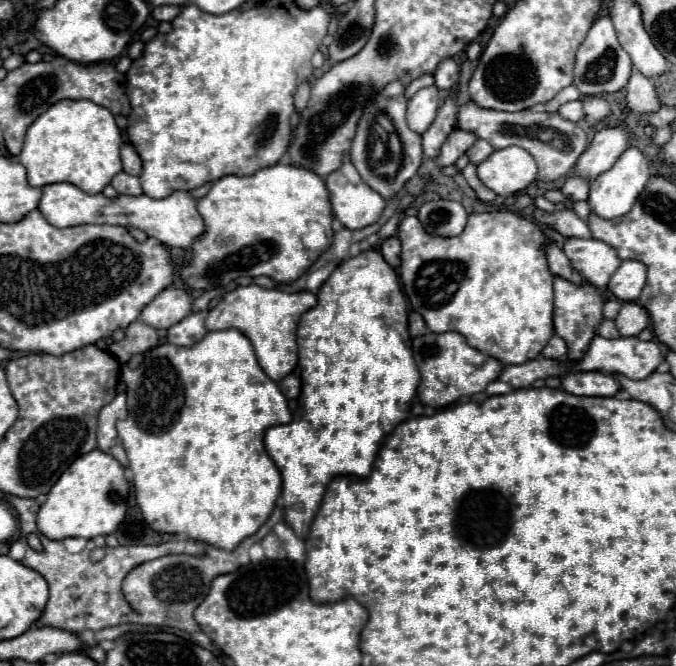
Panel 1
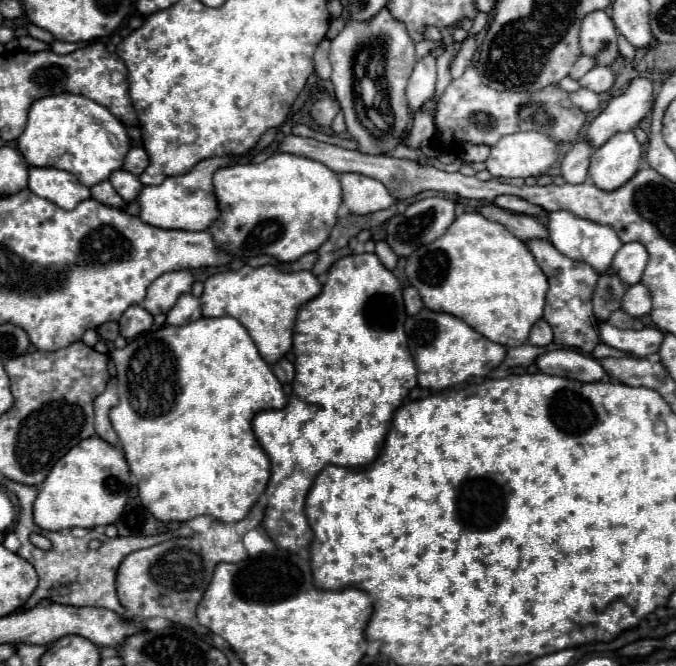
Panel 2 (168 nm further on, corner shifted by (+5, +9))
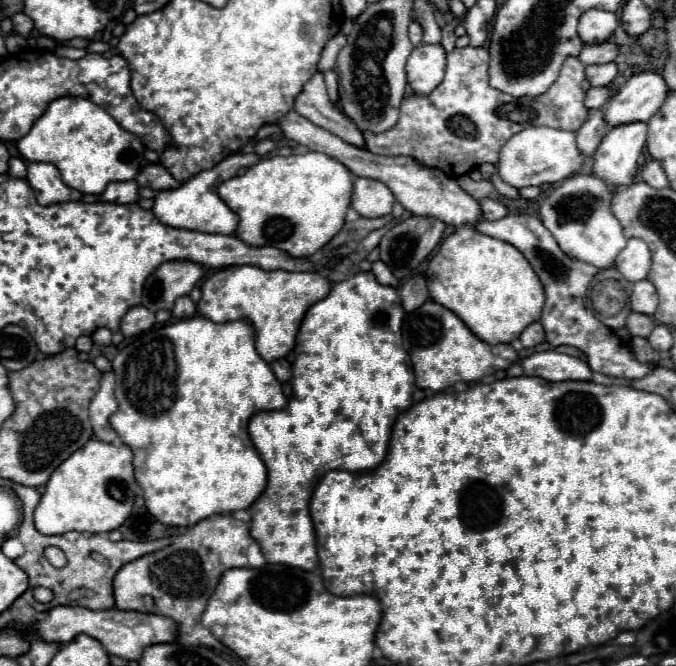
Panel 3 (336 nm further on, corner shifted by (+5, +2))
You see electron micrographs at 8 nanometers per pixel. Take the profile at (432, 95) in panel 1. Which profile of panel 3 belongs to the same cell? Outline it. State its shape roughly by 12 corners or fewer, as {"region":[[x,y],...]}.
{"region":[[417,45],[407,59],[413,93],[431,93],[445,75],[441,45]]}

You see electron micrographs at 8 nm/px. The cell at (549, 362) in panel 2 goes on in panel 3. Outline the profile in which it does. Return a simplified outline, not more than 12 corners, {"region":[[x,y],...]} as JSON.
{"region":[[549,351],[521,359],[525,375],[589,381],[585,361]]}

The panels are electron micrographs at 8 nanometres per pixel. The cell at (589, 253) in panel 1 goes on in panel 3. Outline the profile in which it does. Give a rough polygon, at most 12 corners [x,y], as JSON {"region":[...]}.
{"region":[[585,173],[539,201],[561,251],[597,269],[627,245],[615,185]]}

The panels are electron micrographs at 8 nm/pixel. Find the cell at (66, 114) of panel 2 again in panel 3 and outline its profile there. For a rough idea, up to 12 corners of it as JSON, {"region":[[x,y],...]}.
{"region":[[55,99],[17,149],[101,195],[145,151],[103,107]]}

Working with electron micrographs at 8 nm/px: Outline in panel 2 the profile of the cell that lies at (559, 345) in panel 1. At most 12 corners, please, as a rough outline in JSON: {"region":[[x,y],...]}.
{"region":[[539,320],[529,334],[529,344],[547,346],[553,342],[553,330]]}

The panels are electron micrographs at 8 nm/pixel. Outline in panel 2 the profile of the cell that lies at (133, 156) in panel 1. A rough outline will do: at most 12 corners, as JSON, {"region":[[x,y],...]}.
{"region":[[131,146],[123,168],[139,174],[147,168],[149,156],[141,146]]}

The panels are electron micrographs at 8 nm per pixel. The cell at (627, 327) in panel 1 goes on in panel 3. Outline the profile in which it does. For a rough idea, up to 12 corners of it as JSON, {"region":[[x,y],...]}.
{"region":[[637,281],[631,293],[631,309],[653,315],[657,309],[655,285]]}

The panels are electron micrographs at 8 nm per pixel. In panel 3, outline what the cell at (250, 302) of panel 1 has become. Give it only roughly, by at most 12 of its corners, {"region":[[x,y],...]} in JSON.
{"region":[[225,267],[199,311],[249,319],[257,353],[287,357],[307,309],[331,289],[313,271]]}

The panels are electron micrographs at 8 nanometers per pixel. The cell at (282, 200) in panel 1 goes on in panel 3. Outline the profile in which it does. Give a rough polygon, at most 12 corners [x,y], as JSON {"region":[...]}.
{"region":[[319,151],[223,181],[237,237],[311,257],[343,227],[353,173]]}

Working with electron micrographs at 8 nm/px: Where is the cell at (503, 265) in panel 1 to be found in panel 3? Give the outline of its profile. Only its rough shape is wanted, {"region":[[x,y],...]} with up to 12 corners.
{"region":[[463,225],[429,261],[433,301],[489,345],[545,293],[511,243]]}

